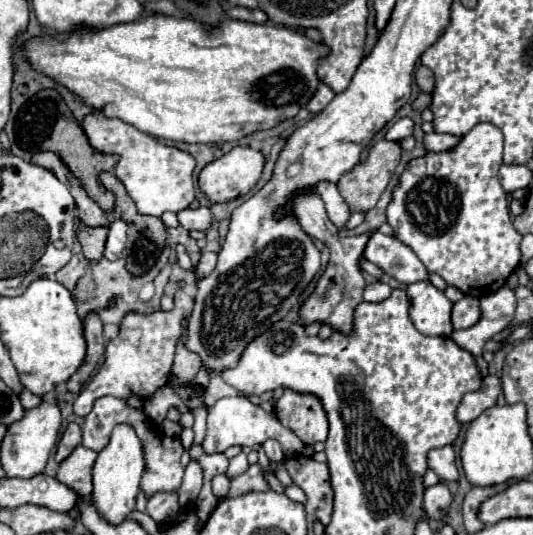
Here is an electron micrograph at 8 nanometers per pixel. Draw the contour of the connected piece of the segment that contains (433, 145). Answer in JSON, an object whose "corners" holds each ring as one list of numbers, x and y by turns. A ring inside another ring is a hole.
{"corners":[[430,133,430,135,424,135,424,149,426,151,448,151,450,147,454,147,456,143,460,141,460,137,454,137,454,135,440,135,440,133]]}

